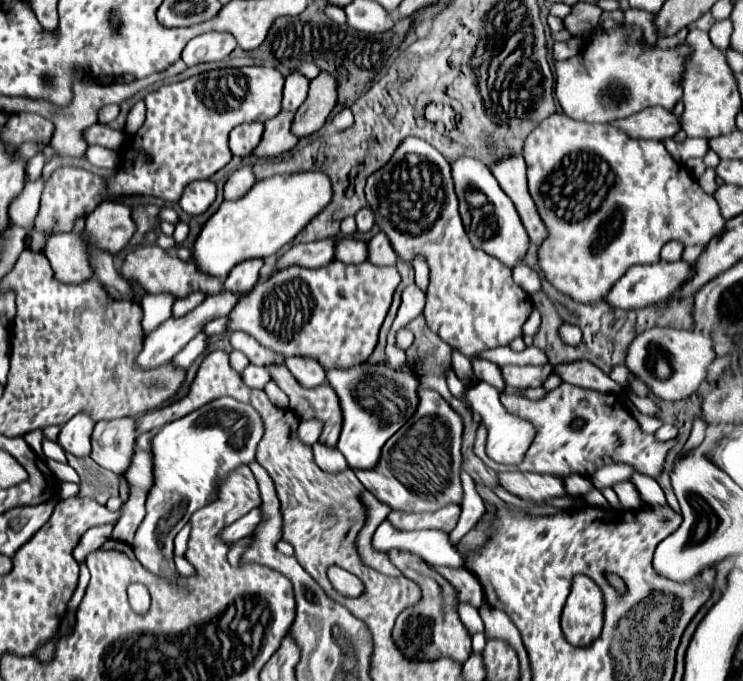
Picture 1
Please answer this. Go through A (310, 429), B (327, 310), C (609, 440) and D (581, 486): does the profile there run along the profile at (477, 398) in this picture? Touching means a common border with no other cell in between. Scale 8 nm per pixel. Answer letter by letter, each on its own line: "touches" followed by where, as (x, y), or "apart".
A: apart
B: apart
C: touches (505, 463)
D: apart

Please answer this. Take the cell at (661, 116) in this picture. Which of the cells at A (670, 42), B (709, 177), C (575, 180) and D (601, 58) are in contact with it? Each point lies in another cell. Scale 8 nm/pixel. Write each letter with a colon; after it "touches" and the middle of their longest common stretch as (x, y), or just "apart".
A: apart
B: apart
C: touches (633, 137)
D: touches (641, 110)

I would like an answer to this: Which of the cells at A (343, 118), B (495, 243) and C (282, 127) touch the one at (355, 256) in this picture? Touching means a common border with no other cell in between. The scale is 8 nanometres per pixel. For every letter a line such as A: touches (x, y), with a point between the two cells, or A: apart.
A: apart
B: apart
C: apart

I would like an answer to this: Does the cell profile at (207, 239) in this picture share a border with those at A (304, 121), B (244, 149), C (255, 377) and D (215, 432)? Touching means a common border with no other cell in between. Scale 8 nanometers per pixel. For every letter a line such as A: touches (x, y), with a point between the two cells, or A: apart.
A: apart
B: apart
C: apart
D: apart

